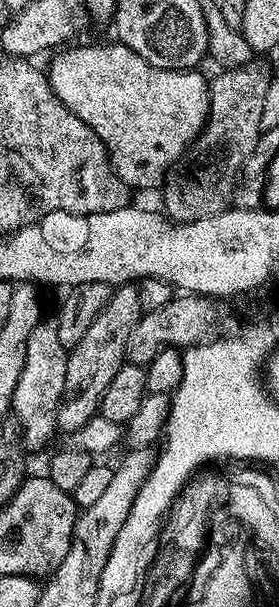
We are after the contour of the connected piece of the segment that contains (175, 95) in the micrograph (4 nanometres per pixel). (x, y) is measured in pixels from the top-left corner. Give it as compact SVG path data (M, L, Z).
M118 40L112 41L112 46L75 46L68 45L66 48L60 49L59 54L51 62L51 70L49 69L49 77L51 87L56 96L61 100L61 104L65 104L76 116L81 120L85 120L85 124L89 124L89 128L93 128L93 132L103 141L103 146L107 150L108 156L111 157L111 167L117 172L125 185L131 187L132 191L151 190L162 187L170 169L187 153L187 147L198 138L199 133L203 130L203 125L207 123L209 116L209 104L211 103L211 87L209 85L208 75L199 74L198 69L190 70L166 70L165 68L154 67L153 64L147 63L132 48L124 46Z

